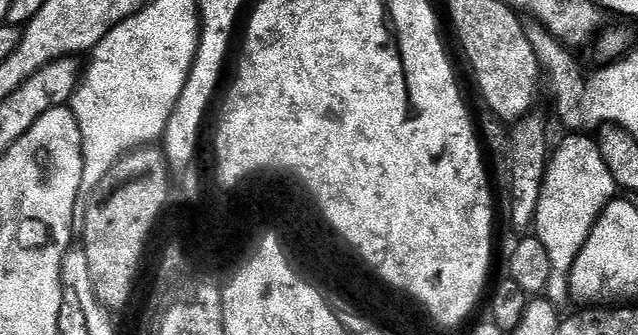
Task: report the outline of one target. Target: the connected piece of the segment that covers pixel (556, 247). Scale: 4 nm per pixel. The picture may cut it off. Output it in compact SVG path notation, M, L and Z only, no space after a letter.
M572 134L566 137L553 149L551 159L547 163L545 179L542 181L541 196L536 208L532 225L533 233L544 244L548 251L548 260L552 263L552 280L548 280L548 288L545 297L550 299L552 305L562 308L565 302L571 301L569 278L576 264L576 258L580 256L585 241L588 240L598 217L604 212L610 201L615 199L618 187L612 180L612 174L604 158L600 155L597 139L582 134Z

